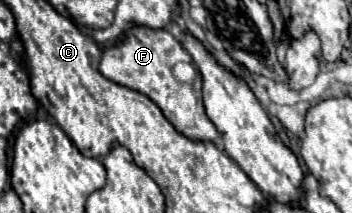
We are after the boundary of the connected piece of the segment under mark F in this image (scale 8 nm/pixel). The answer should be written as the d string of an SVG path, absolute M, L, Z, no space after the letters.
M144 26L130 28L122 42L104 48L100 72L108 80L148 96L182 136L200 142L218 142L222 138L218 128L204 112L202 78L195 69L192 56L168 30L152 30Z

